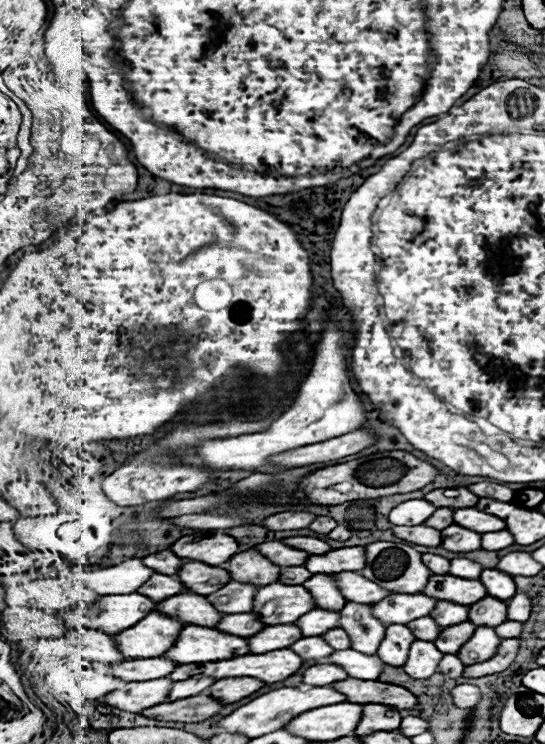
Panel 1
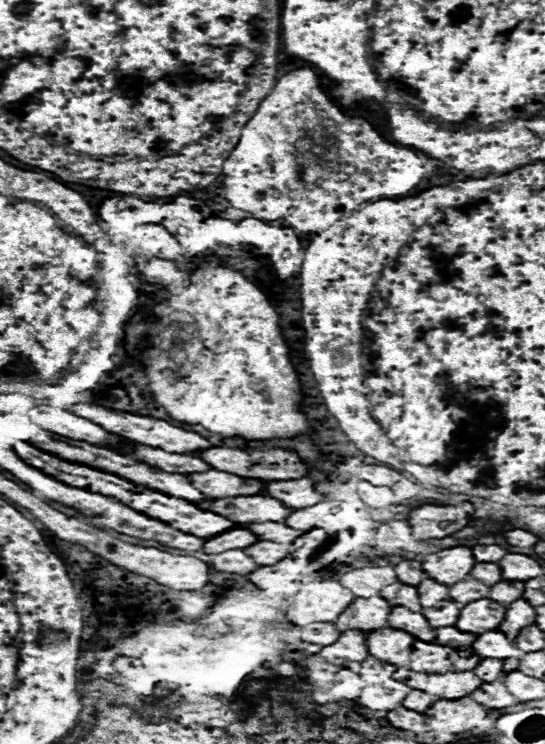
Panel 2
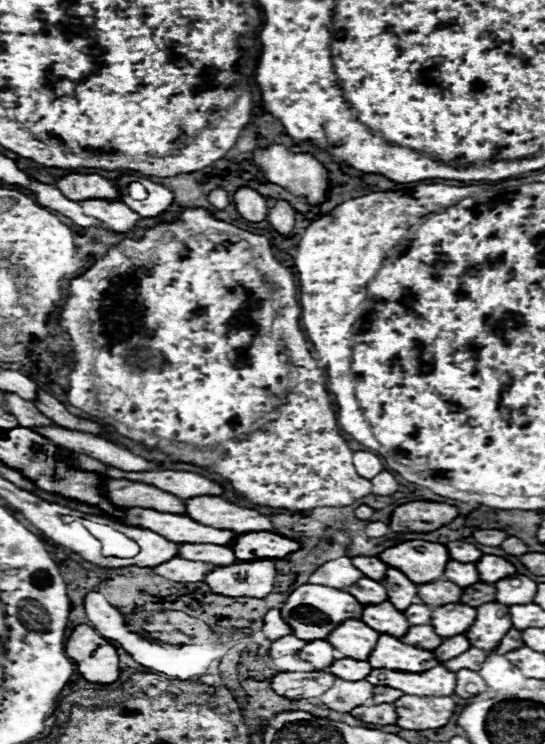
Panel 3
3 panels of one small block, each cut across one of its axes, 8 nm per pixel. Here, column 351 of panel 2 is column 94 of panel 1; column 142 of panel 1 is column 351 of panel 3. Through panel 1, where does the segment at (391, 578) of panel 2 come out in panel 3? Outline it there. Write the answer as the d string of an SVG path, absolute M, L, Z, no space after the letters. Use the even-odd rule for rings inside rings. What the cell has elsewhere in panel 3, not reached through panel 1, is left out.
M342 556L342 558L328 560L322 566L318 566L310 574L308 582L310 584L328 584L330 588L348 588L348 584L354 584L360 576L362 576L362 572L352 566L350 558Z

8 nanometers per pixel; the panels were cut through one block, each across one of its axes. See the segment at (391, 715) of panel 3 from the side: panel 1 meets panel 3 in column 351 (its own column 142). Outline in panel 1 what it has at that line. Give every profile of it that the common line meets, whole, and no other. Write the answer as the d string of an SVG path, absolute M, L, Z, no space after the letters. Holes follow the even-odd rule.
M198 694L190 696L184 700L174 700L174 702L164 702L158 706L152 706L144 712L142 716L156 718L156 720L172 720L172 722L204 722L212 716L216 716L224 704L212 696Z

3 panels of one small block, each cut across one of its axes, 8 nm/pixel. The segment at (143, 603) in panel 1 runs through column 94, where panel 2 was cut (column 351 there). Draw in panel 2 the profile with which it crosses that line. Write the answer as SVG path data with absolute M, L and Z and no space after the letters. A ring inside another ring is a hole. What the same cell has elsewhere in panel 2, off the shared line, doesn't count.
M380 596L356 598L338 616L334 626L338 632L344 632L348 628L360 628L362 632L380 630L388 622L388 612L390 612L390 604Z

